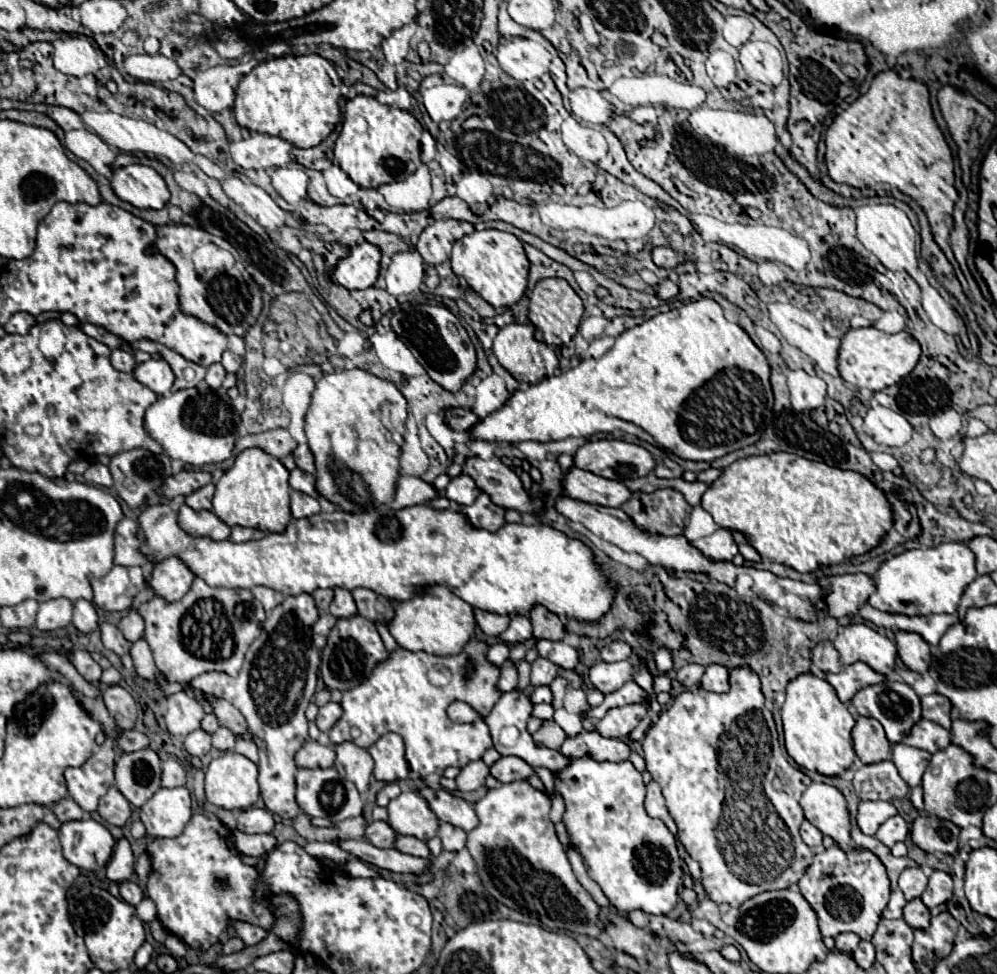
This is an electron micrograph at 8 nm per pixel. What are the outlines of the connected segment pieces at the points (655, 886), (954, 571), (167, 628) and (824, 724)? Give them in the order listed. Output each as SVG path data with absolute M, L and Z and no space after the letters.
M573 759L567 769L555 775L555 789L567 805L563 823L569 839L583 855L589 877L599 883L605 897L625 913L633 909L649 915L669 913L677 903L683 867L673 833L643 809L645 783L633 763Z
M943 543L933 549L911 549L885 561L875 573L877 591L869 597L869 605L901 615L957 613L963 589L977 577L975 555L965 543Z
M201 577L193 579L193 585L183 599L167 603L163 597L155 595L139 607L139 613L145 619L143 639L153 651L157 669L165 673L169 683L189 683L207 671L237 675L245 651L255 637L259 637L265 621L263 605L251 591L209 587Z
M801 673L799 677L791 679L787 683L781 719L787 753L799 767L817 771L821 775L839 775L855 761L851 743L851 729L855 727L855 719L825 679L813 673Z

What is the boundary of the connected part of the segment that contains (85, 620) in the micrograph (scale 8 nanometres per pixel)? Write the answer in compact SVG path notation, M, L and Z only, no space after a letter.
M79 599L73 603L73 625L79 631L93 631L97 627L97 613L91 601Z

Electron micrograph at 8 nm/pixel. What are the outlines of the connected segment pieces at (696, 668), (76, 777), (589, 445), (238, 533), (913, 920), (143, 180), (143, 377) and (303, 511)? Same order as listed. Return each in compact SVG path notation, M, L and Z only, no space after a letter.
M685 665L685 667L681 667L677 671L677 681L681 685L685 685L687 689L691 689L691 687L699 685L703 673L705 673L705 667L703 665Z
M113 739L107 741L85 761L81 767L69 767L65 771L65 783L69 797L87 813L97 809L99 799L107 793L113 781Z
M601 439L587 441L579 447L575 453L575 465L605 479L627 481L649 475L657 463L641 445L619 439Z
M235 525L235 527L231 527L229 541L233 541L233 543L245 543L245 541L251 541L251 539L261 539L263 535L265 533L261 533L259 529L249 529L249 527Z
M913 899L903 907L903 919L913 929L927 929L929 917L929 909L923 905L921 899Z
M125 165L113 169L109 183L121 201L139 209L163 209L169 201L163 177L149 165Z
M149 359L149 361L141 363L141 365L137 365L133 375L135 375L135 379L139 383L149 387L157 395L169 393L171 385L175 381L175 375L173 375L171 367L163 359Z
M291 491L291 513L295 519L311 517L319 513L319 501L315 497L309 497L299 491Z

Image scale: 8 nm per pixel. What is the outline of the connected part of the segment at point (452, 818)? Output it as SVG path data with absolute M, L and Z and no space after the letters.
M421 787L417 793L427 801L429 809L437 815L439 821L461 827L463 831L471 831L479 823L473 807L467 801L463 801L461 797L453 797L445 789L437 791L431 787Z

